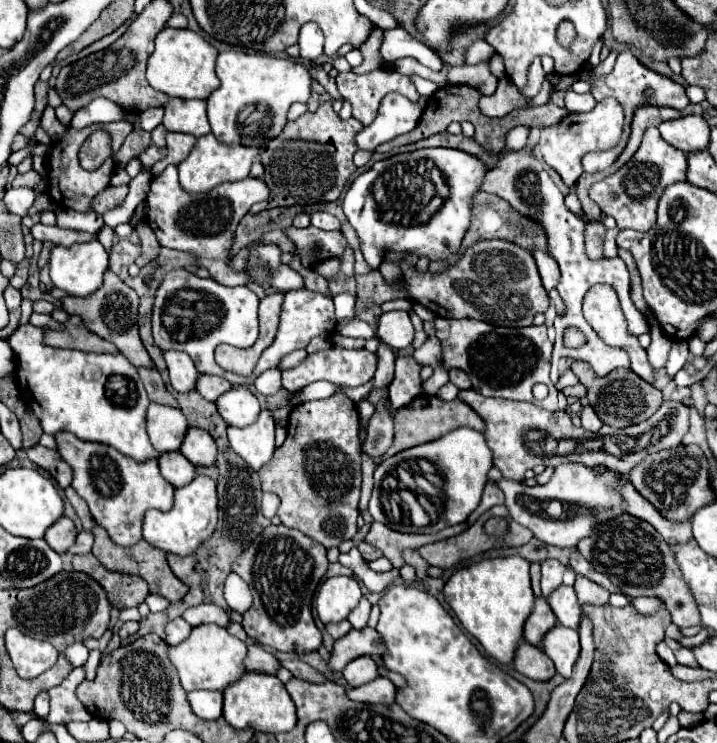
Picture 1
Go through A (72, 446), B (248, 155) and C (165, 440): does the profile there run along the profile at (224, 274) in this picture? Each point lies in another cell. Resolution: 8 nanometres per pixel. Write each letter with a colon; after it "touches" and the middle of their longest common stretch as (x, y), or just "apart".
A: apart
B: touches (210, 189)
C: apart

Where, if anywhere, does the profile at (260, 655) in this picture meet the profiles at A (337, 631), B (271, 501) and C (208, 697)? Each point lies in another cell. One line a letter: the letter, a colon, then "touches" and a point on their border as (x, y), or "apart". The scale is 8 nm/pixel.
A: apart
B: apart
C: apart

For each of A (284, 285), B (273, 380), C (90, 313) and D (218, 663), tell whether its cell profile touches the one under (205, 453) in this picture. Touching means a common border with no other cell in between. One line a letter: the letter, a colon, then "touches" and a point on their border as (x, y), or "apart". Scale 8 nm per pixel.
A: apart
B: apart
C: apart
D: apart

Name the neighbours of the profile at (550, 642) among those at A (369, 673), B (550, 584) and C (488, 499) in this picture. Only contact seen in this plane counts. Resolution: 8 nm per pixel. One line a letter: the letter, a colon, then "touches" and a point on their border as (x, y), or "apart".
A: apart
B: apart
C: apart

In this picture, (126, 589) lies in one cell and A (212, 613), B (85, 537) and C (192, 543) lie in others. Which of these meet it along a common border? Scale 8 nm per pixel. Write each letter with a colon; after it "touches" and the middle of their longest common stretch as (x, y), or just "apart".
A: apart
B: touches (79, 554)
C: apart

